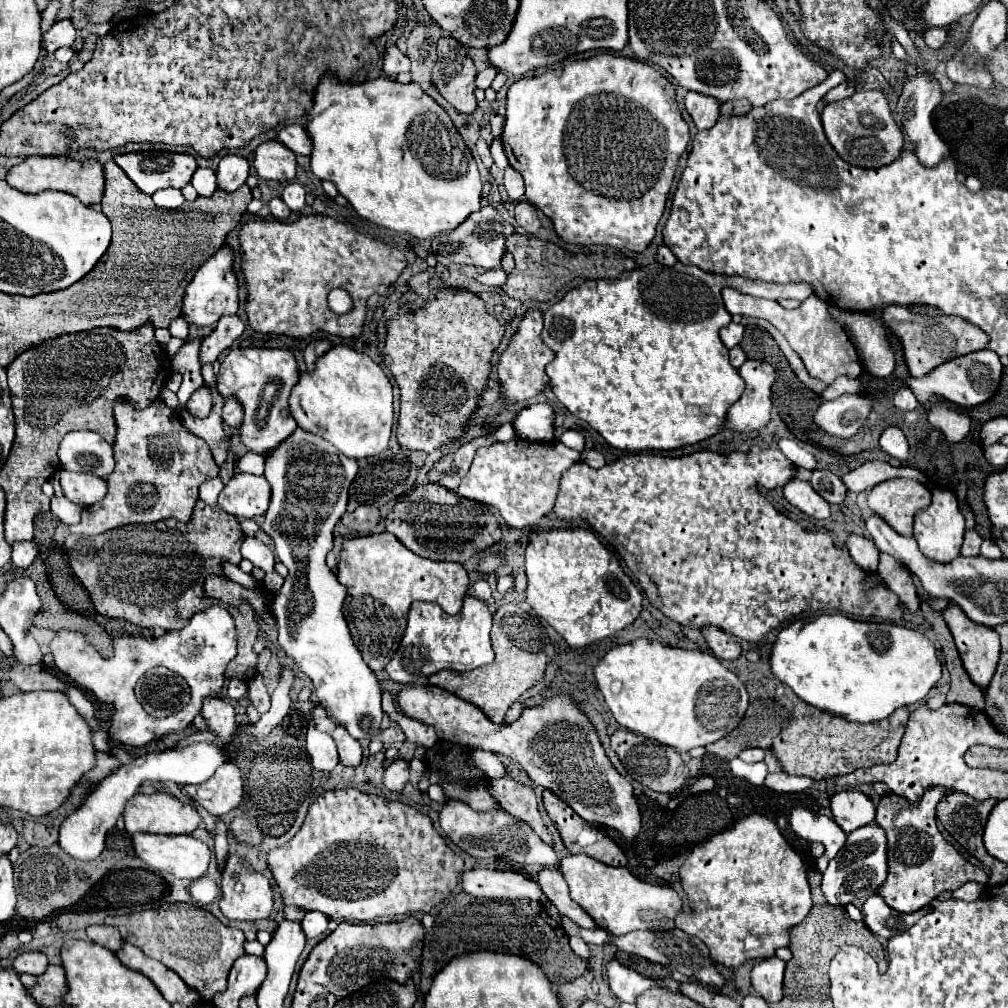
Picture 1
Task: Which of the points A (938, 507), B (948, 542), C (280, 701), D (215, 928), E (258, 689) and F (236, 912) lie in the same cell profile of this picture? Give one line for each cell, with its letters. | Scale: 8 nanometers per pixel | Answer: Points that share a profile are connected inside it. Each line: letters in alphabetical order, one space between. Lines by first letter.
A B
C
D
E
F

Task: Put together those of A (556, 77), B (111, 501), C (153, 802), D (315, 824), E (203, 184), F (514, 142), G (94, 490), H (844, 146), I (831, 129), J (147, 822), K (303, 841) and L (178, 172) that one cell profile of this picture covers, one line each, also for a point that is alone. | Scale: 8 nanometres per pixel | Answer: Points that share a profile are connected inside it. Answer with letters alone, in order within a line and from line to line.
A F
B
C J
D K
E
G
H I
L

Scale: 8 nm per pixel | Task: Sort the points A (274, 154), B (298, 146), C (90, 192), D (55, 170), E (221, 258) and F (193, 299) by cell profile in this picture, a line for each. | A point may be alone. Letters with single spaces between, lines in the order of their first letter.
A
B
C D
E F

